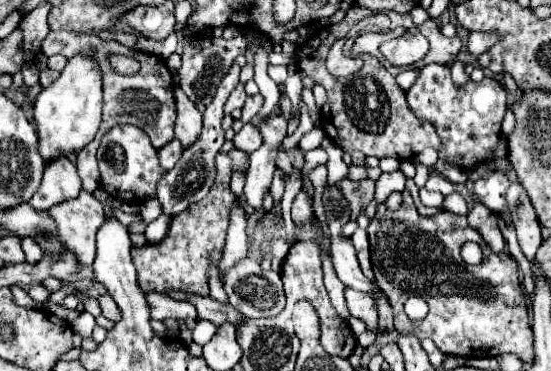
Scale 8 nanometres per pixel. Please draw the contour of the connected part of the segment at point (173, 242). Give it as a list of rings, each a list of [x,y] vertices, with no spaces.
[[[224,153],[216,155],[216,181],[210,189],[210,193],[198,201],[196,205],[190,205],[180,217],[172,217],[170,229],[162,243],[158,245],[144,245],[140,249],[132,247],[132,259],[138,271],[138,283],[142,291],[186,291],[192,295],[208,295],[208,279],[206,279],[206,267],[210,263],[208,255],[214,249],[224,249],[224,239],[228,231],[228,217],[230,209],[236,203],[236,195],[230,189],[230,157]]]

